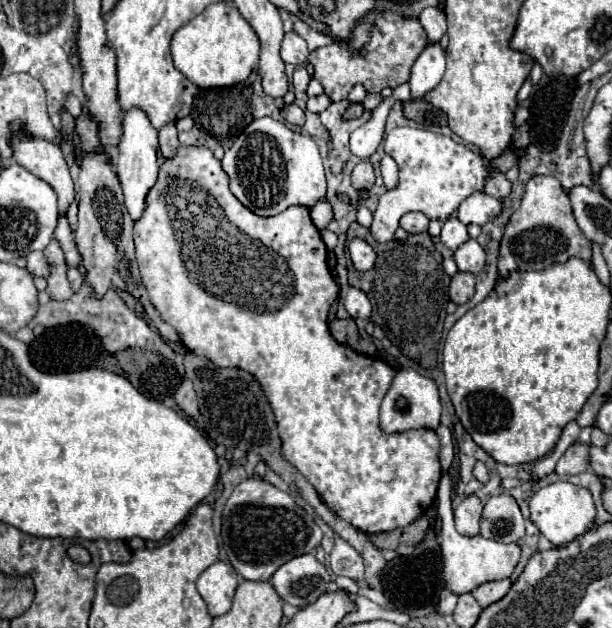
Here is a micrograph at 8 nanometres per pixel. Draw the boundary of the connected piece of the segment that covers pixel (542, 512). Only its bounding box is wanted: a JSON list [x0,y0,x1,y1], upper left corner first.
[530,480,596,546]

